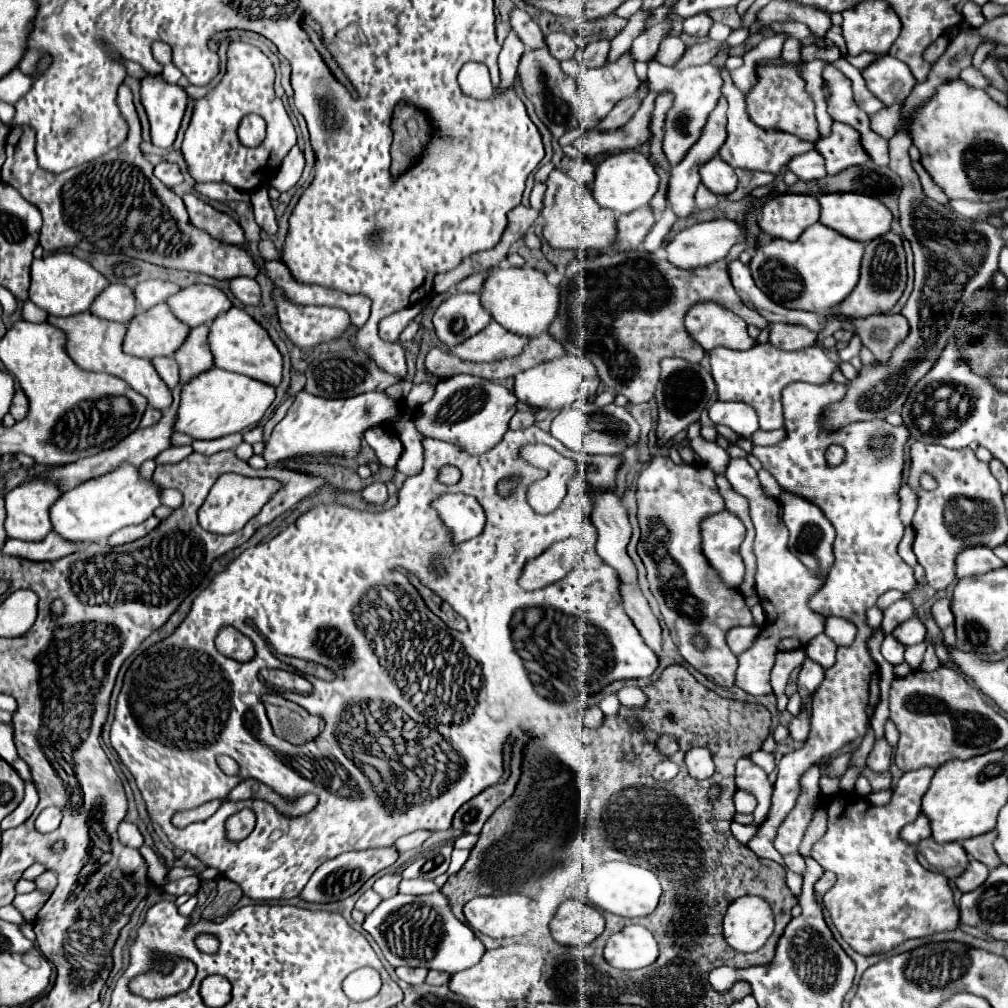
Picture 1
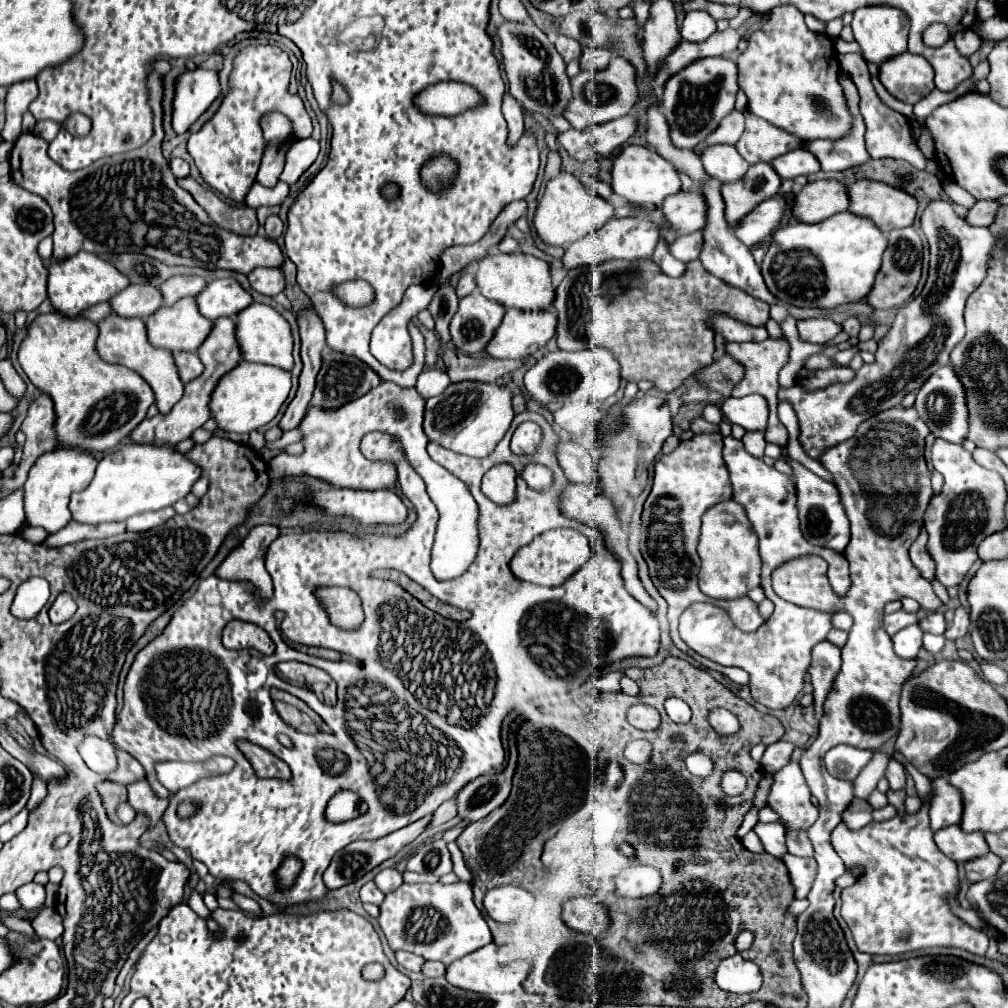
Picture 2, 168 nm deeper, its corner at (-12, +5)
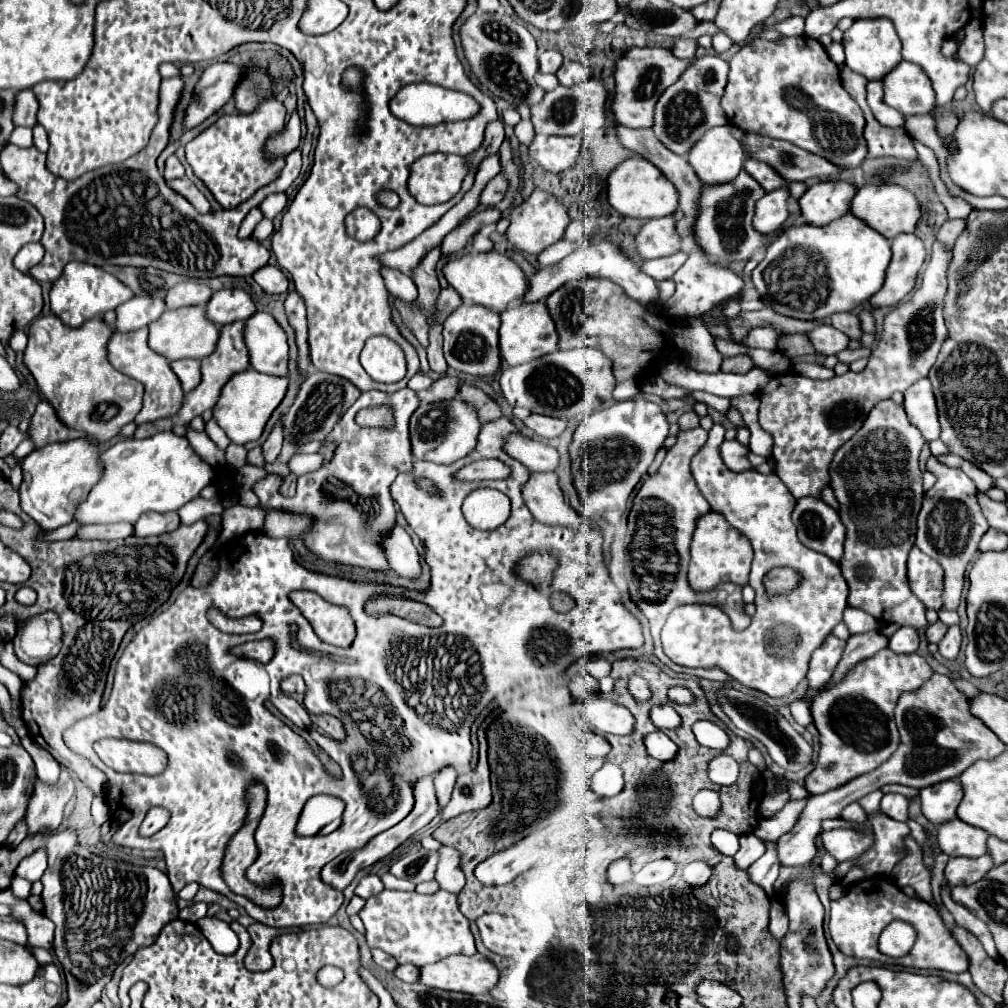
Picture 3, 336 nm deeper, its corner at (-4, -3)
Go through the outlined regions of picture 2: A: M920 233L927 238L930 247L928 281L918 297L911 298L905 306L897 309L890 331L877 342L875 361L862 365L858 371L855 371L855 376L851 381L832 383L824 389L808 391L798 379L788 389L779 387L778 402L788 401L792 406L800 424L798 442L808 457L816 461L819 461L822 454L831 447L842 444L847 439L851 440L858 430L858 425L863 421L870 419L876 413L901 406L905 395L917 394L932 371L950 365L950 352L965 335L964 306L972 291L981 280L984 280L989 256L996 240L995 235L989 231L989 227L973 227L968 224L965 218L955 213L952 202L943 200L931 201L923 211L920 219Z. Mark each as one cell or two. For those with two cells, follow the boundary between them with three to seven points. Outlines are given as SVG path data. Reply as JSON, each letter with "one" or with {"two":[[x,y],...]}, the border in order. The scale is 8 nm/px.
{"A":"one"}

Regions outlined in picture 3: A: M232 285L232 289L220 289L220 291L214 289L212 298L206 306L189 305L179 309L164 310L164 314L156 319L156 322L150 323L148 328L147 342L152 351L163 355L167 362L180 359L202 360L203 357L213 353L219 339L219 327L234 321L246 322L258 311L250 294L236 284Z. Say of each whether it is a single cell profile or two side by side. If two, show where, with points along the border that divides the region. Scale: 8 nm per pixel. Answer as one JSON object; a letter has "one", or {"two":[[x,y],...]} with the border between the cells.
{"A":{"two":[[205,306],[204,315],[218,327]]}}

